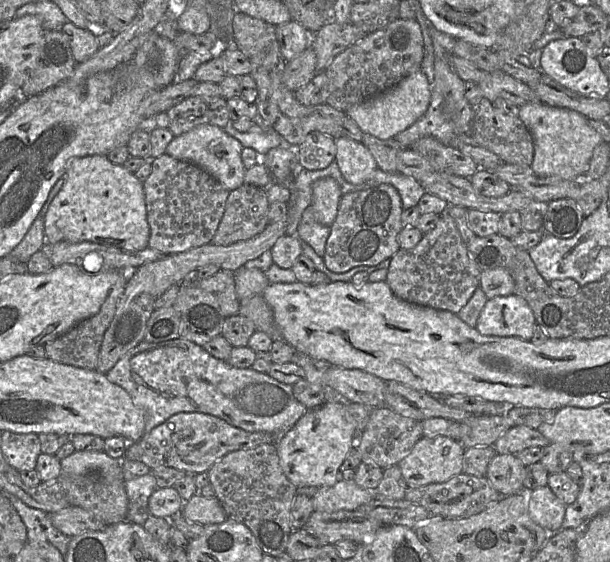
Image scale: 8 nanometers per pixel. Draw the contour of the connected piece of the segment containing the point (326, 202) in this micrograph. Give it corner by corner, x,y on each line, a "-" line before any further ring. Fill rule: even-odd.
332,177
321,178
313,184
311,205
320,224
331,227
342,196
340,185

